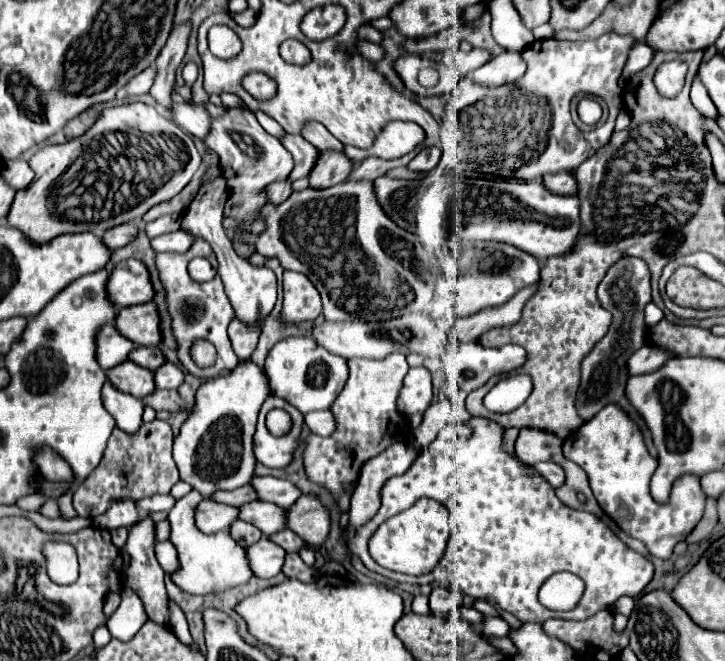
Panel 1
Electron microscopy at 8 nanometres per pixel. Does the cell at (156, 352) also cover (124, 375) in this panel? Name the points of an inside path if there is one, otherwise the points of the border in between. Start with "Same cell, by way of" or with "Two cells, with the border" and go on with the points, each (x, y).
Two cells, with the border (129, 360), (134, 361), (134, 363), (137, 363), (138, 365), (151, 369), (155, 372)

